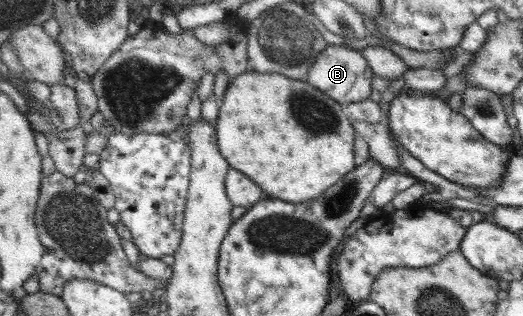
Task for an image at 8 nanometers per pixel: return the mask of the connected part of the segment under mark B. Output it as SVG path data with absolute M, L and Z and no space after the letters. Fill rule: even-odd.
M328 45L309 67L306 81L321 92L324 92L325 95L344 105L369 99L369 95L372 92L371 80L373 76L374 74L371 72L367 60L359 51L346 46Z

